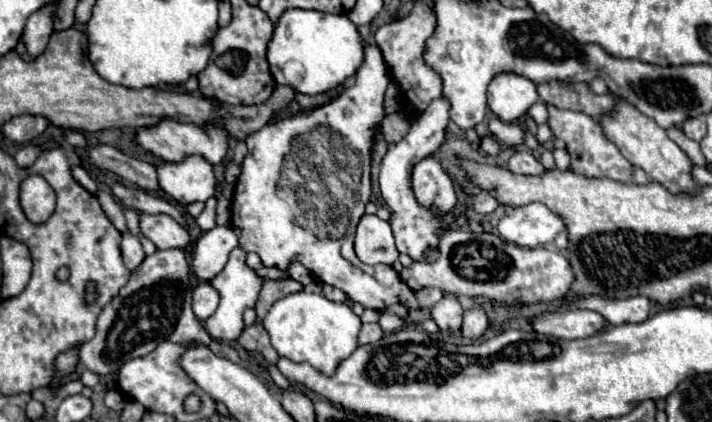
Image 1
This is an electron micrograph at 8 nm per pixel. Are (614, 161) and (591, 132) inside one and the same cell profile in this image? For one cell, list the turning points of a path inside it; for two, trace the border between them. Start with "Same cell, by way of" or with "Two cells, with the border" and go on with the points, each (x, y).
Same cell, by way of (597, 158)

